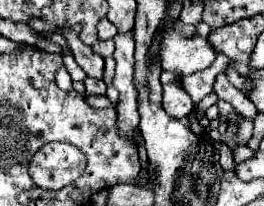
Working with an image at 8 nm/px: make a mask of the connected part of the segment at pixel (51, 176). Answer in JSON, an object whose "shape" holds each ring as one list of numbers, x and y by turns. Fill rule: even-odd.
{"shape":[[49,142,31,158,28,172,33,182,47,190,73,184,87,166,87,156,73,144]]}

